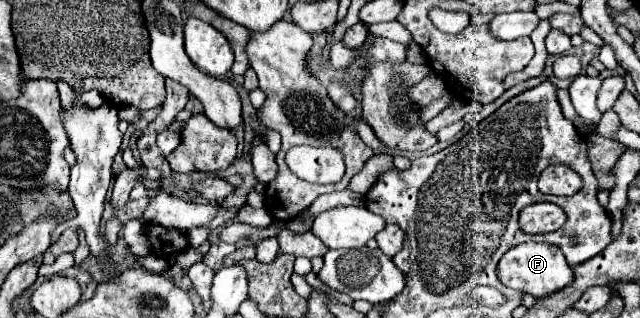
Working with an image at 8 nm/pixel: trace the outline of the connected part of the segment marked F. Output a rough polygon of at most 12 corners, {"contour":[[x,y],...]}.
{"contour":[[510,248],[496,274],[536,298],[572,284],[560,248]]}

